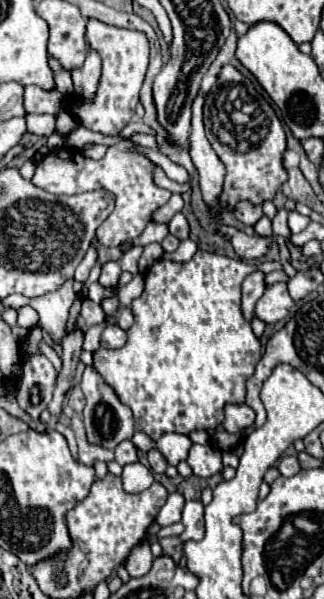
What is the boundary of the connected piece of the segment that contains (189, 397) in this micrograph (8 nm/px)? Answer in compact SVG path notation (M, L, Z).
M197 251L193 255L191 261L187 263L175 263L169 259L159 259L155 261L147 273L145 273L145 289L141 293L141 297L137 297L131 305L133 315L135 315L135 323L129 329L129 339L121 349L97 349L93 353L93 367L95 371L105 379L105 383L109 383L109 387L113 387L113 391L117 393L117 397L121 399L123 405L127 405L133 411L135 417L135 431L143 431L145 435L149 435L153 441L157 441L161 435L165 433L191 433L191 431L211 431L217 429L223 423L223 409L227 403L233 405L243 405L245 403L245 383L247 379L253 375L255 365L261 359L261 343L257 339L257 335L253 333L249 321L245 319L245 315L241 315L241 283L243 279L255 271L255 265L247 265L235 259L229 259L225 255L217 255L217 253L209 253L209 251Z

